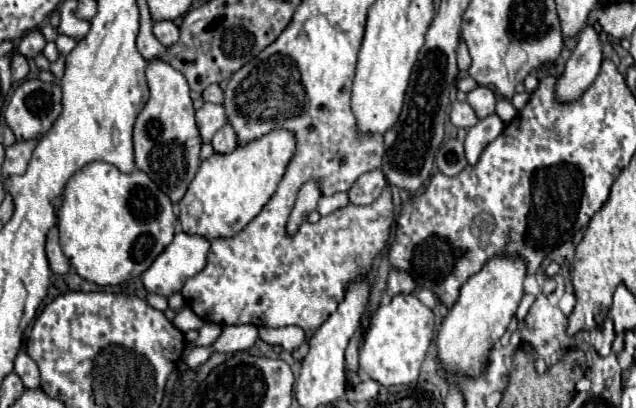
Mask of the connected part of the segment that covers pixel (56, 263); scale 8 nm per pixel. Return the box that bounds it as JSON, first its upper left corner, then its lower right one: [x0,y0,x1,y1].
[46,227,70,275]

